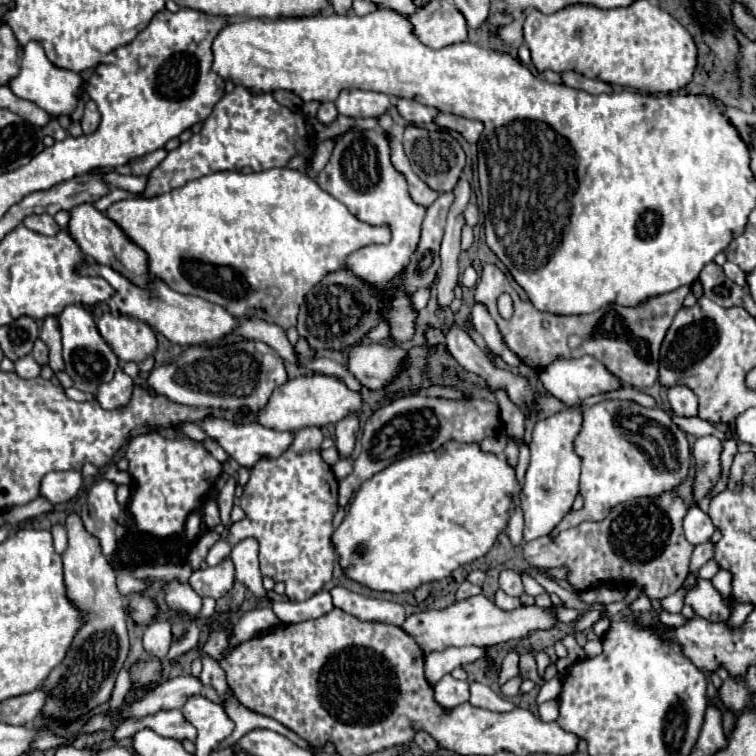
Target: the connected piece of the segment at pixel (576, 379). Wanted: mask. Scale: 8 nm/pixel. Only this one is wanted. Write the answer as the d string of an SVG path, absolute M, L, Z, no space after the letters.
M558 356L540 372L540 380L552 396L560 398L568 406L596 392L608 392L620 386L616 376L612 376L592 356L574 360Z

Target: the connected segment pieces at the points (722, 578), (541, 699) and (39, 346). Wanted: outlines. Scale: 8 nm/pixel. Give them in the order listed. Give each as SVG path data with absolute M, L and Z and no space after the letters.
M720 570L714 578L712 578L712 584L714 584L714 588L720 592L720 596L730 604L730 608L734 608L734 602L732 602L732 586L730 586L730 582L732 582L732 576L730 576L730 572L726 572L726 570Z
M556 674L552 680L548 680L548 682L540 688L540 694L538 694L538 698L536 698L538 706L544 704L544 702L548 702L548 700L554 700L554 698L558 696L558 692L560 692L560 686L562 686L562 676Z
M36 340L34 350L32 350L32 356L34 356L34 360L36 360L40 366L48 364L48 348L46 348L46 344L44 344L42 340Z

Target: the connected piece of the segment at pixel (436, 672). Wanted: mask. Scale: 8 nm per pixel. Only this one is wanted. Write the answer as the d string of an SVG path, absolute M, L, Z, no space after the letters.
M464 646L464 648L446 648L442 652L430 652L424 658L424 676L432 686L436 686L436 682L444 674L450 674L454 668L464 666L466 662L474 662L482 658L486 650L488 648L480 648L480 646Z

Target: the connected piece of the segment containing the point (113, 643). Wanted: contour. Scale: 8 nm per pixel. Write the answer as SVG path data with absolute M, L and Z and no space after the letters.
M70 512L66 516L66 530L68 530L68 548L62 554L64 582L68 598L84 614L84 626L78 630L62 664L58 664L50 672L50 676L42 686L48 692L44 712L54 718L76 720L82 714L90 712L94 706L110 698L116 676L124 666L128 654L128 634L126 634L124 596L116 588L116 572L102 554L98 538L86 532L82 518L76 512Z

